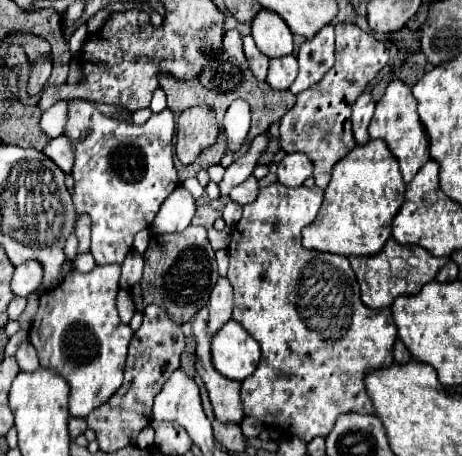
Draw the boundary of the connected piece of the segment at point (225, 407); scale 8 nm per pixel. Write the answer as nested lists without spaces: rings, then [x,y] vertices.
[[[200,308],[192,320],[192,334],[196,338],[196,374],[204,380],[214,414],[222,422],[240,424],[244,414],[240,408],[240,382],[228,380],[216,372],[210,354],[210,334],[208,334],[208,308]]]

